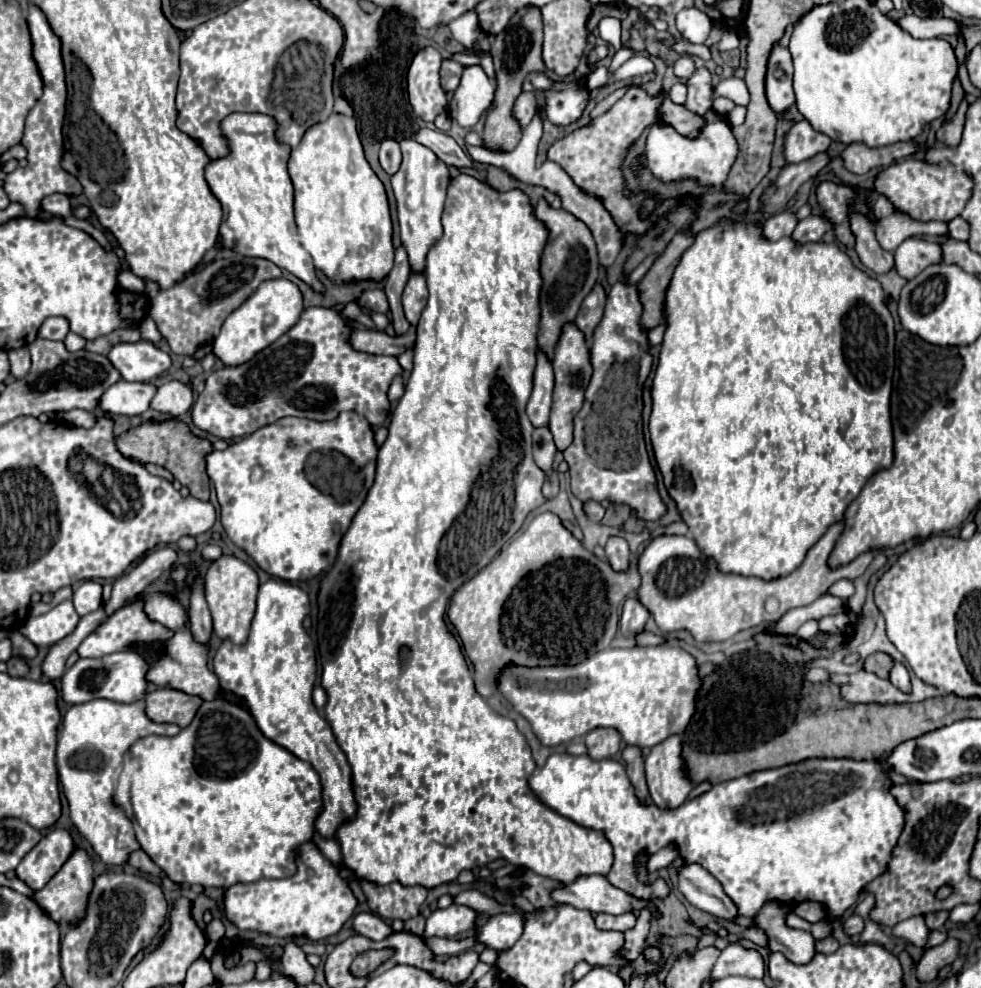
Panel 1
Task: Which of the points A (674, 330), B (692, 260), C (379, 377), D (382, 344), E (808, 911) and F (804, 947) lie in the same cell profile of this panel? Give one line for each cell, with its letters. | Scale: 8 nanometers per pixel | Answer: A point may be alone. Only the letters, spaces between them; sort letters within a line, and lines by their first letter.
A B
C
D
E
F

